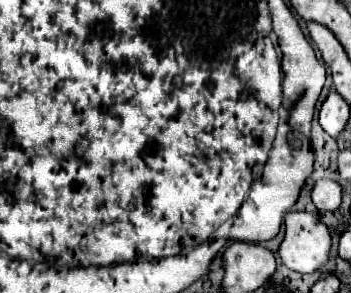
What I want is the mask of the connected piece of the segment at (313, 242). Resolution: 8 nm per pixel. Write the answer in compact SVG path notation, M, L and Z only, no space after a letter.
M288 212L286 236L280 244L282 262L296 272L316 272L322 268L332 250L332 236L318 214Z

